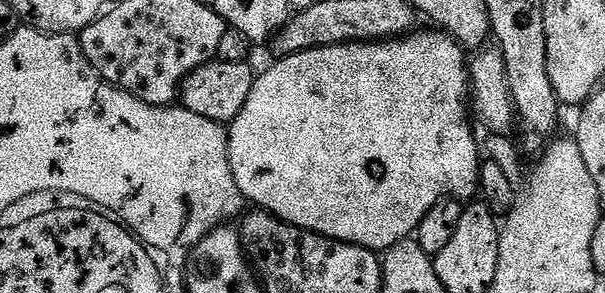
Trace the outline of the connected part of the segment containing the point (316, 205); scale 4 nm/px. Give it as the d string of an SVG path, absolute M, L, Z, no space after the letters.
M440 29L421 30L376 43L340 43L334 47L307 49L303 53L278 58L274 67L267 68L262 75L260 72L254 78L247 105L243 105L239 117L235 117L227 127L231 173L235 173L235 185L239 185L245 200L254 208L267 211L285 223L326 235L329 239L354 243L368 251L384 253L416 232L419 221L427 217L427 209L431 209L431 205L440 199L465 197L472 187L474 190L481 178L483 155L479 150L479 139L477 143L473 136L474 124L467 106L471 95L467 51Z

